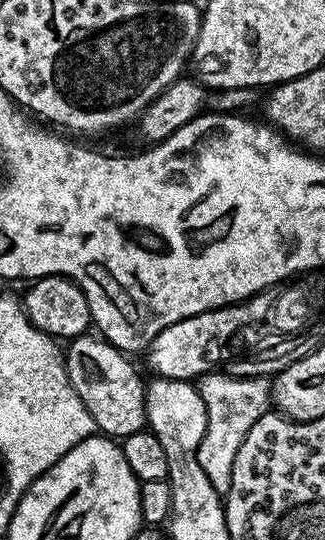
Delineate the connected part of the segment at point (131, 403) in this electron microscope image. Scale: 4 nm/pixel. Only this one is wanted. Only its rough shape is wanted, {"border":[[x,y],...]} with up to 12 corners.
{"border":[[100,335],[74,337],[65,366],[104,436],[142,432],[146,382]]}

